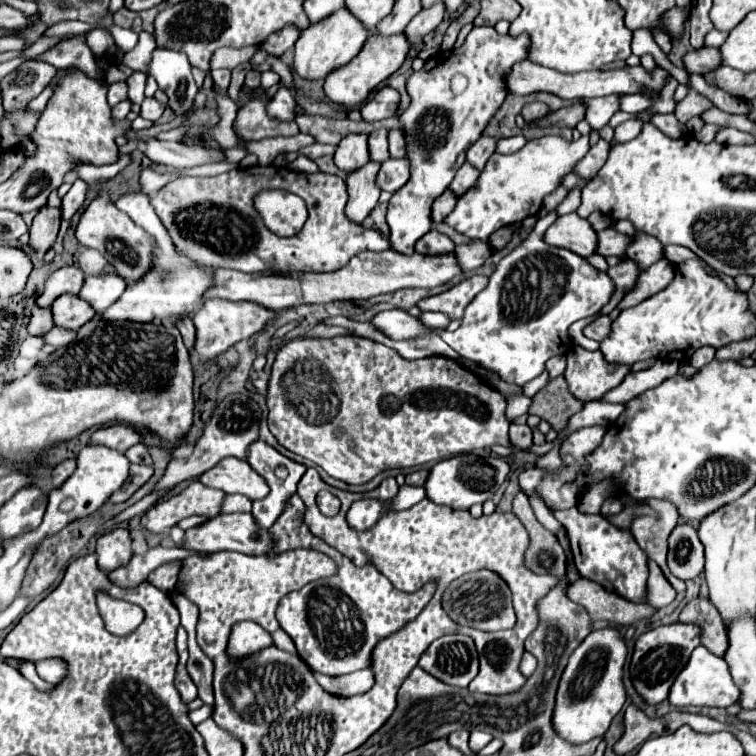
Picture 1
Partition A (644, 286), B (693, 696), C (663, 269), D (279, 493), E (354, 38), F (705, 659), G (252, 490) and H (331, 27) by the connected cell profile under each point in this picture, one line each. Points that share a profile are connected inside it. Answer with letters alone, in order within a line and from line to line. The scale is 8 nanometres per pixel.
A C
B F
D
E H
G

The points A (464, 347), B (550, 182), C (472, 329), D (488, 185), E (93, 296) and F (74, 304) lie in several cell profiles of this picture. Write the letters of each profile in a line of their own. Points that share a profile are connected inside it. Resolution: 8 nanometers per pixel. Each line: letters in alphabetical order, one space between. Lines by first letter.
A C
B D
E
F

